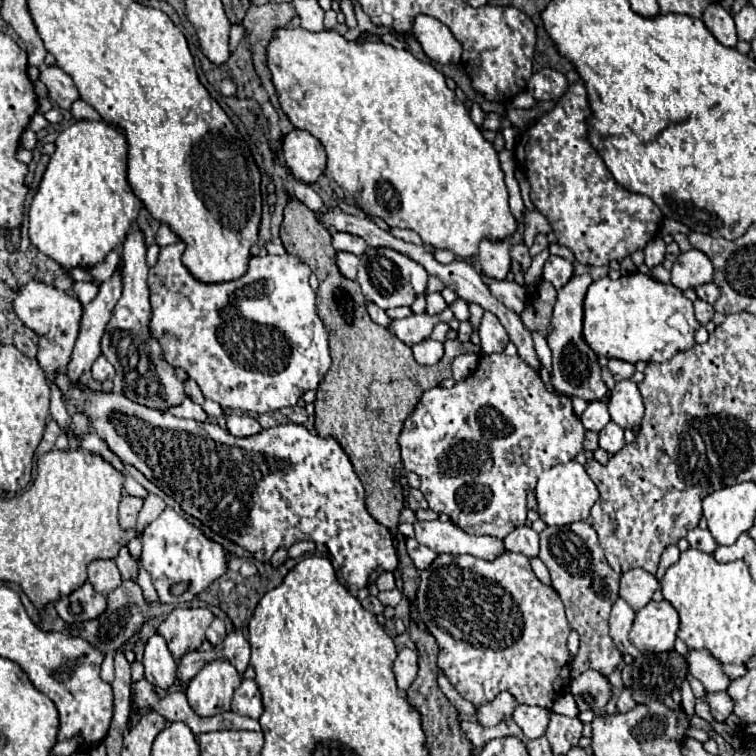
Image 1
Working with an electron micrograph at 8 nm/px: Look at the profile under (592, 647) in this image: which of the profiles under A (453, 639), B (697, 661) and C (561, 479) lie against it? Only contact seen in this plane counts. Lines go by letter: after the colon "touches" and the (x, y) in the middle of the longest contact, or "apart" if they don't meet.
A: touches (563, 606)
B: apart
C: touches (568, 524)

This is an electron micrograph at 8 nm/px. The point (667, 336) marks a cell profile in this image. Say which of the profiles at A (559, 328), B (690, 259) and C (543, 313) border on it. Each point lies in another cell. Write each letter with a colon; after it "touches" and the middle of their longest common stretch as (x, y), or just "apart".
A: touches (582, 323)
B: touches (676, 286)
C: apart

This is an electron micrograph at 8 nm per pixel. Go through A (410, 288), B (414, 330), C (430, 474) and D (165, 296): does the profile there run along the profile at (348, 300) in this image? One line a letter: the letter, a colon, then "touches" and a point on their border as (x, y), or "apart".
A: touches (360, 290)
B: touches (399, 339)
C: touches (404, 422)
D: touches (327, 339)

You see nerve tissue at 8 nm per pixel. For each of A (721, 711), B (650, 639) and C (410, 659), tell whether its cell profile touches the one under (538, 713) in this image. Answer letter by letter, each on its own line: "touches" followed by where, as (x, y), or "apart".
A: apart
B: apart
C: apart

